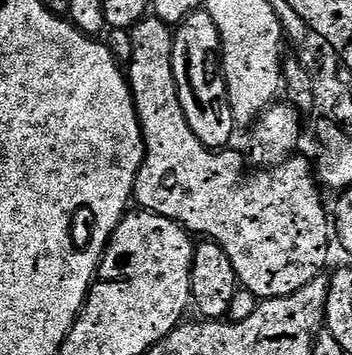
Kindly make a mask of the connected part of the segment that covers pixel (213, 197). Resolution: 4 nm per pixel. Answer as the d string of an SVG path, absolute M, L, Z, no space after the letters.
M145 17L141 19L130 31L130 35L132 35L132 64L126 67L126 74L128 76L128 86L132 89L132 100L136 106L140 128L144 134L144 164L140 167L140 172L136 178L136 189L134 192L135 202L145 211L149 211L155 215L161 215L170 221L179 223L185 231L191 233L193 236L199 237L199 235L204 235L200 237L217 243L225 253L229 255L229 259L233 263L233 269L236 270L239 286L243 288L253 300L263 301L266 299L281 299L287 295L298 293L304 287L313 286L313 284L317 282L315 279L323 273L324 266L328 263L330 211L328 207L327 209L324 208L324 199L320 196L321 188L314 178L314 171L311 164L307 163L304 159L288 159L281 167L272 167L269 171L256 171L253 175L247 175L247 173L244 172L244 159L238 152L232 151L233 149L209 151L208 148L204 147L202 141L198 141L198 137L194 137L194 129L190 129L190 121L186 117L186 113L178 101L178 89L174 81L174 65L172 64L173 34L173 28L169 26L169 24L163 23L160 19L155 17Z

